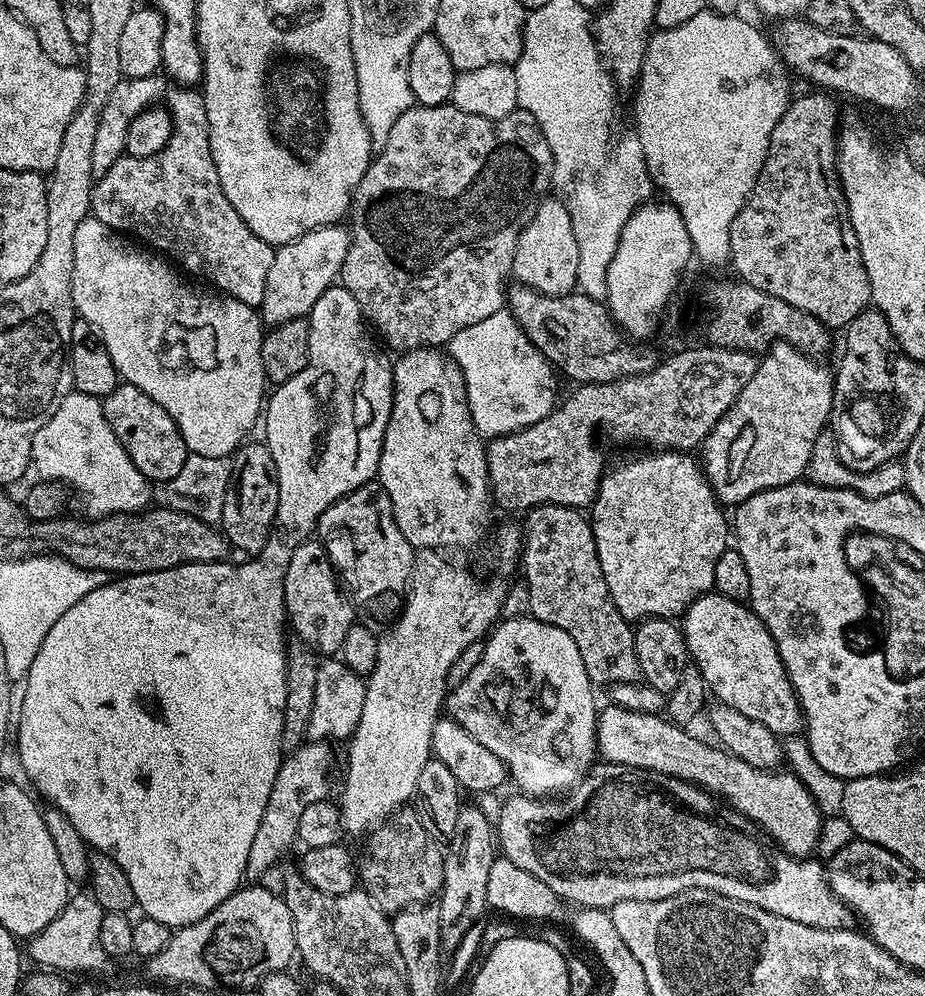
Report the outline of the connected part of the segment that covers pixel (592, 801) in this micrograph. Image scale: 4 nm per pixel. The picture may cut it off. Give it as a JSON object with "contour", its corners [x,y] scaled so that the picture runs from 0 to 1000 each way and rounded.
{"contour":[[[656,765],[641,766],[634,778],[628,781],[619,791],[604,801],[585,801],[583,799],[569,799],[557,797],[544,804],[541,809],[541,818],[534,823],[534,834],[538,844],[539,854],[544,862],[564,869],[564,873],[577,878],[585,886],[590,886],[595,894],[606,904],[615,904],[627,912],[662,913],[668,906],[678,904],[715,904],[721,900],[728,900],[734,896],[741,896],[743,892],[762,892],[769,896],[781,898],[785,902],[794,902],[798,906],[811,906],[824,914],[832,914],[832,918],[841,918],[845,922],[854,922],[854,926],[867,926],[871,930],[881,932],[921,932],[923,917],[917,909],[912,908],[895,889],[895,877],[892,868],[882,861],[862,861],[852,858],[842,847],[838,846],[834,839],[814,823],[808,823],[803,817],[796,815],[786,807],[779,805],[768,795],[762,795],[755,788],[744,783],[734,783],[728,779],[721,779],[715,775],[704,775],[697,771],[682,771],[671,767]]]}

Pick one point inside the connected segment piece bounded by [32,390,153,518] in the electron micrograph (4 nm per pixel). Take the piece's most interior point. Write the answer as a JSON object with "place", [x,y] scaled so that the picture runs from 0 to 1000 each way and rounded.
{"place":[82,450]}

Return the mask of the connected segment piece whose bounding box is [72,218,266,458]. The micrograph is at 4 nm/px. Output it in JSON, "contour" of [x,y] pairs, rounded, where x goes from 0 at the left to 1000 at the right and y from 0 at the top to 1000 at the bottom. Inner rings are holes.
{"contour":[[[103,219],[84,223],[84,232],[80,235],[78,306],[82,309],[83,318],[97,323],[97,327],[102,327],[102,331],[110,339],[115,351],[119,351],[119,359],[123,359],[123,367],[125,372],[130,374],[131,383],[149,388],[149,392],[154,392],[154,396],[162,396],[162,400],[166,400],[166,404],[171,404],[171,408],[175,408],[175,412],[179,412],[179,416],[184,416],[184,420],[188,420],[204,455],[223,457],[227,460],[236,460],[237,458],[246,460],[269,441],[268,433],[276,426],[278,429],[283,418],[283,411],[288,406],[288,393],[285,394],[288,379],[283,367],[283,343],[288,329],[278,310],[257,303],[251,297],[230,295],[228,292],[225,292],[226,294],[215,293],[214,290],[206,289],[181,264],[186,266],[176,256],[144,243],[137,236],[128,234],[119,227],[115,227],[114,223],[108,223]]]}

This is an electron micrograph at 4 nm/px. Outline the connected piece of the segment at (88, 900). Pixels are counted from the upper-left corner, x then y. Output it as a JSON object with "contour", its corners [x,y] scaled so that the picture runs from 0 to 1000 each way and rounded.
{"contour":[[[94,895],[75,899],[74,905],[69,907],[68,914],[28,948],[28,960],[36,964],[36,969],[48,974],[55,974],[66,978],[74,976],[108,976],[119,962],[115,954],[110,952],[107,938],[109,937],[112,911],[108,909]]]}

